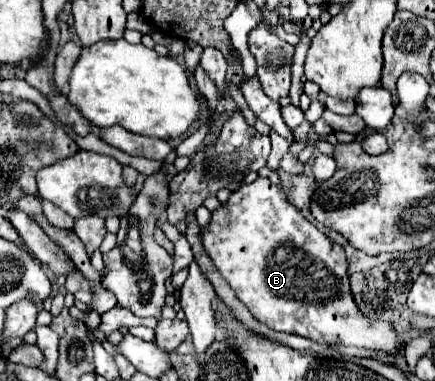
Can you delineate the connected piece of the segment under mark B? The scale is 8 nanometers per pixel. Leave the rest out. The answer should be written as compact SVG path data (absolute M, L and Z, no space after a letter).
M257 178L251 184L243 184L237 192L231 192L227 202L211 212L209 224L203 228L203 246L253 318L271 330L297 334L325 346L357 346L385 352L399 350L397 334L389 322L369 320L357 310L357 304L349 292L343 248L307 222L303 214L287 202L281 188L267 178Z

